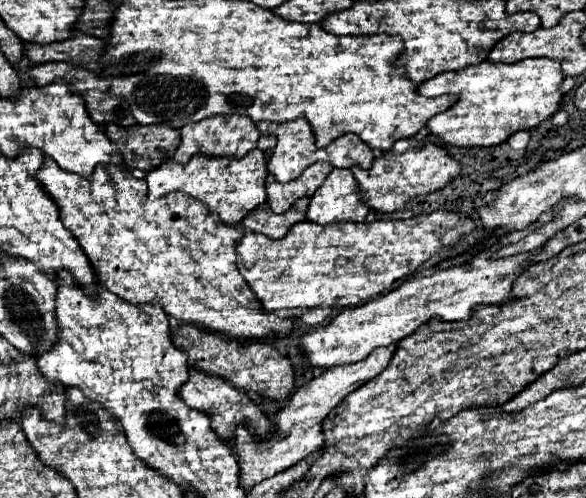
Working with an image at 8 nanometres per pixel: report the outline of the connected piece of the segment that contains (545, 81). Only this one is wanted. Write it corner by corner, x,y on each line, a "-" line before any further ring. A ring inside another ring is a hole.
526,58
516,64
492,64
484,60
462,70
442,72
428,82
422,82
418,92
424,96
456,94
458,102
444,114
428,120
432,136
458,148
502,144
518,130
532,130
558,112
562,102
560,84
564,72
554,58

